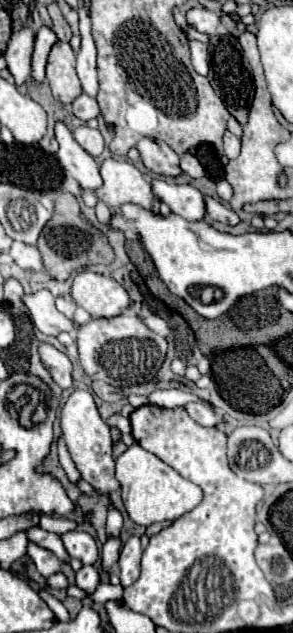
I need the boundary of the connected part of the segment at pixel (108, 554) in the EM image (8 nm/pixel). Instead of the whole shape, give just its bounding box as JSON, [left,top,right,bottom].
[102,536,122,570]

